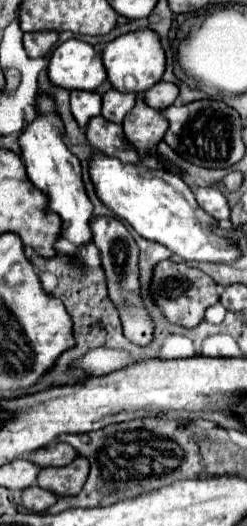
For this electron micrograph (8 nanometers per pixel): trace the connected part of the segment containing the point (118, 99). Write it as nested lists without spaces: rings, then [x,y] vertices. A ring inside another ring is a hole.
[[[117,90],[105,92],[103,94],[103,112],[101,112],[101,116],[105,120],[121,124],[125,114],[133,108],[135,98],[137,98],[135,94],[123,94],[123,92],[117,92]]]

